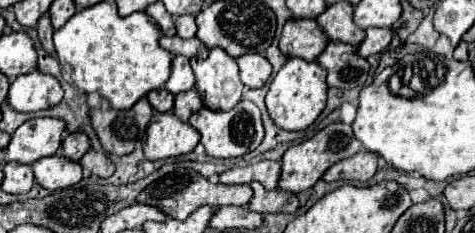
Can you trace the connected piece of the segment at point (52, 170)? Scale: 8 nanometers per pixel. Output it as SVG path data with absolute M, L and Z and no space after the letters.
M46 156L34 164L36 182L46 190L62 190L74 186L82 180L82 166L80 162L68 160L64 156Z

